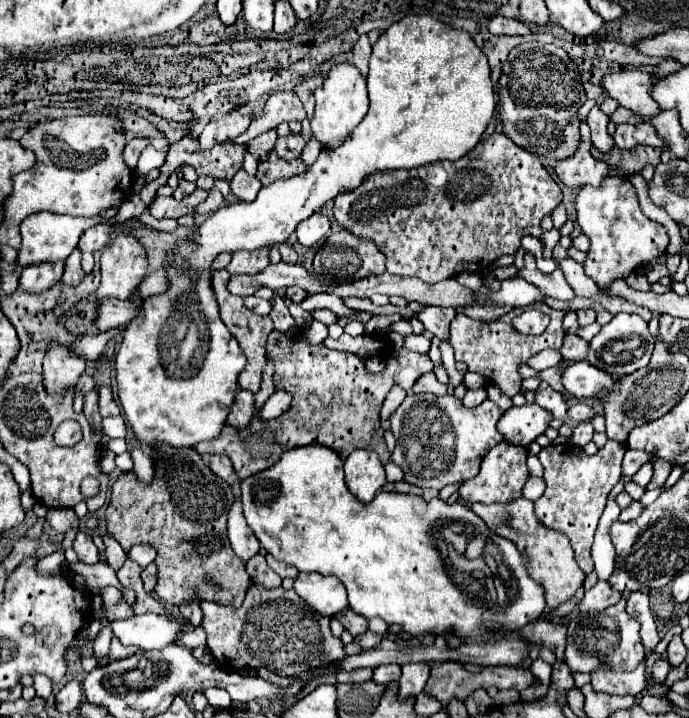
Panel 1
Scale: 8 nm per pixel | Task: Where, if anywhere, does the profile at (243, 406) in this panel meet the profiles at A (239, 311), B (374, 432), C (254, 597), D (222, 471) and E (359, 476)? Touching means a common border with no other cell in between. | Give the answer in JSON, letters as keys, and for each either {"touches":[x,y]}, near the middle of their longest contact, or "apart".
{"A":{"touches":[248,390]},"B":{"touches":[240,429]},"C":"apart","D":"apart","E":"apart"}

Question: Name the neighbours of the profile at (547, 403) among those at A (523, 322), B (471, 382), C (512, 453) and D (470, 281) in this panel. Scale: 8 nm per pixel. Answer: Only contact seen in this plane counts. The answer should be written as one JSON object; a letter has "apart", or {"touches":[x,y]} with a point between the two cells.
{"A":"apart","B":"apart","C":"apart","D":"apart"}

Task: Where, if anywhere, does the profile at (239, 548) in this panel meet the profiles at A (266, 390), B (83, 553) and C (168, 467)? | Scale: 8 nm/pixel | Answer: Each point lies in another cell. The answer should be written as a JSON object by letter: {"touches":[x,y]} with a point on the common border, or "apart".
{"A":"apart","B":"apart","C":{"touches":[226,528]}}

